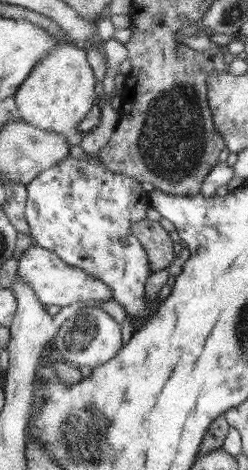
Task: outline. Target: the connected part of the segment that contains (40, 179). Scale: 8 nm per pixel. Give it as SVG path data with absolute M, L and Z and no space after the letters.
M69 156L55 166L41 171L26 186L27 202L25 218L36 246L55 252L58 257L72 267L79 267L88 274L101 279L112 290L112 299L125 307L125 312L139 324L152 315L161 298L145 300L145 283L151 274L151 267L144 247L131 231L131 224L148 217L149 193L142 189L141 182L110 171L97 156L86 160Z

